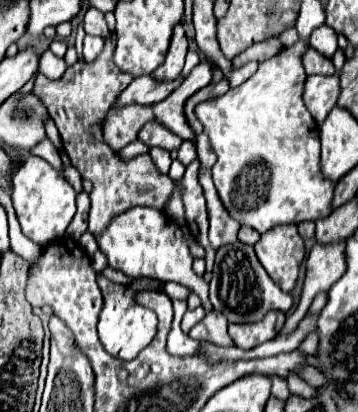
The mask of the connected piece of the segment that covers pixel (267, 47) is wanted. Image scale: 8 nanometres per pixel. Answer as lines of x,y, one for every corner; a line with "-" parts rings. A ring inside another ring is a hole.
277,38
273,40
265,40
265,42
257,42
253,44
249,50
241,52
239,56
233,58
233,68
241,68
243,64
247,64
249,60
257,60
257,62
263,62
267,58
271,58
273,54
277,54
281,50
281,42

